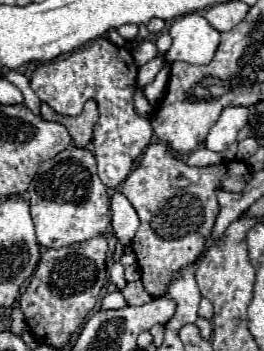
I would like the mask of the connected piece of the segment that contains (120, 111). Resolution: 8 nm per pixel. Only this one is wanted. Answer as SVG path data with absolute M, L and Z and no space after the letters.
M96 38L88 46L68 54L66 58L42 64L30 78L32 90L38 98L58 114L80 114L86 100L96 100L100 118L94 128L94 156L98 162L98 176L104 186L118 188L130 174L134 160L144 152L152 140L150 120L134 112L132 96L136 86L136 64L126 48L114 46L108 38Z

